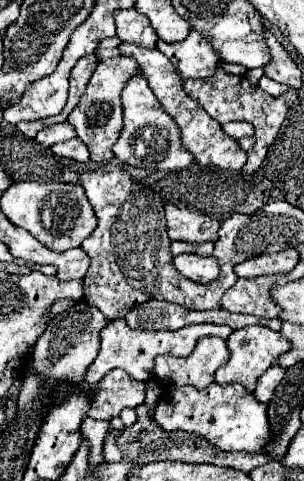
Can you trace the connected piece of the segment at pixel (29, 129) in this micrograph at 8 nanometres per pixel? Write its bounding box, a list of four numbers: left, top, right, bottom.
[18,103,68,139]

